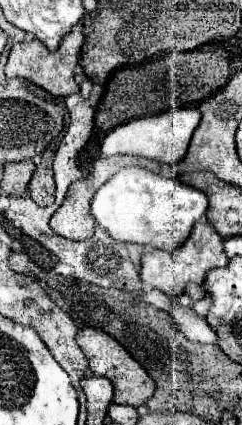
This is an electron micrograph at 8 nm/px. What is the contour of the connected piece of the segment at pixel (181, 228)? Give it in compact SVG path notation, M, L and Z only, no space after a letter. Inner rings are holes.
M124 168L98 188L90 210L98 226L118 242L136 242L160 250L176 250L188 238L194 222L206 212L206 194L146 168Z

